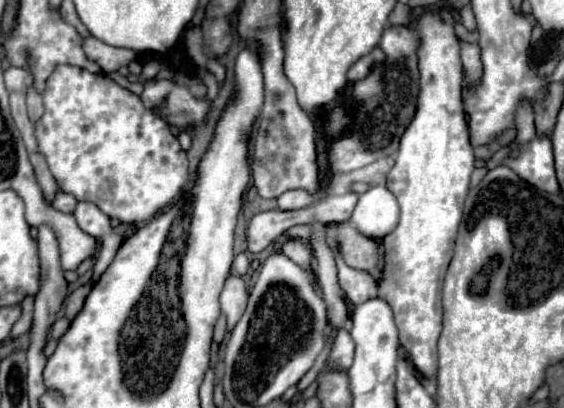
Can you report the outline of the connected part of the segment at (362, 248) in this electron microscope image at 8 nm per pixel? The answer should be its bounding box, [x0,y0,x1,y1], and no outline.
[336,221,382,279]

